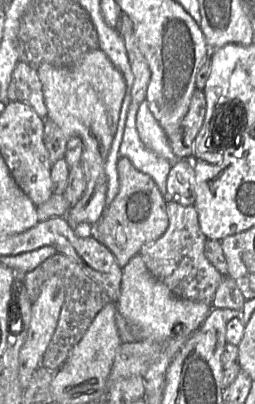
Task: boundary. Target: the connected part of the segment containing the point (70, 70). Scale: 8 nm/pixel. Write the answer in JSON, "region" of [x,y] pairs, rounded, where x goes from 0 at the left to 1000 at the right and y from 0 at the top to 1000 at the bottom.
{"region":[[[392,121],[333,134],[271,166],[216,166],[173,156],[145,171],[165,208],[188,290],[251,327],[263,342],[306,337],[322,347],[318,408],[337,438],[337,465],[255,540],[290,567],[314,552],[380,552],[416,517],[420,436],[412,401],[467,297],[475,260],[494,230],[478,183]]]}

